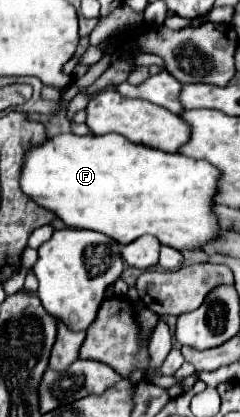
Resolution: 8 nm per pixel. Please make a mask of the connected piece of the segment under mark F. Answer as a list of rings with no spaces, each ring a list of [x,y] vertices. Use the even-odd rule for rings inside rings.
[[[65,133],[65,135],[57,135],[57,137],[51,137],[47,139],[47,143],[39,145],[39,147],[33,147],[29,153],[27,153],[27,159],[25,159],[25,167],[23,167],[23,175],[21,175],[21,189],[33,199],[37,201],[41,207],[57,213],[59,219],[63,219],[69,227],[77,227],[77,229],[91,229],[91,231],[99,231],[107,237],[111,237],[113,241],[117,241],[119,245],[127,245],[135,239],[139,239],[141,235],[153,235],[157,237],[163,245],[167,247],[173,247],[177,251],[203,251],[203,247],[211,241],[215,241],[219,237],[219,233],[223,231],[221,223],[219,223],[219,217],[217,213],[213,211],[213,205],[215,205],[215,197],[219,195],[219,183],[221,183],[221,171],[217,171],[211,163],[207,161],[197,161],[197,159],[191,159],[191,157],[185,157],[181,153],[167,153],[167,151],[161,151],[161,149],[155,149],[155,147],[149,147],[149,145],[139,145],[139,143],[133,143],[129,139],[125,139],[123,135],[117,135],[117,133],[107,133],[107,135],[85,135],[85,137],[79,137],[75,133]]]

